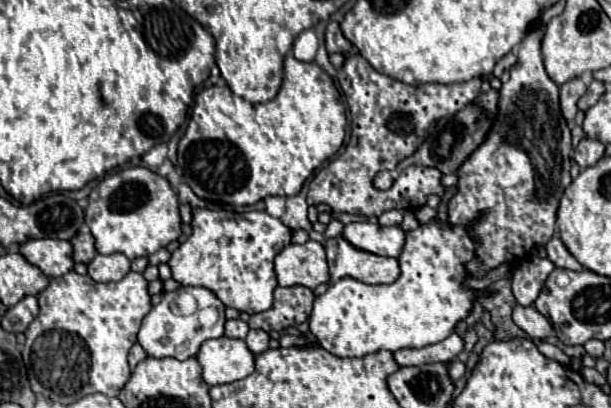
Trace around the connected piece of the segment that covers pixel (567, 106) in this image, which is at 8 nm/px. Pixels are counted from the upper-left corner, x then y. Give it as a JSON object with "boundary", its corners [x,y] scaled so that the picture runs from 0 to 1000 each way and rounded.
{"boundary":[[[939,191],[939,196],[917,211],[917,265],[920,265],[920,279],[930,299],[939,294],[939,284],[946,275],[943,250],[956,225],[959,225],[959,206],[949,191]]]}

